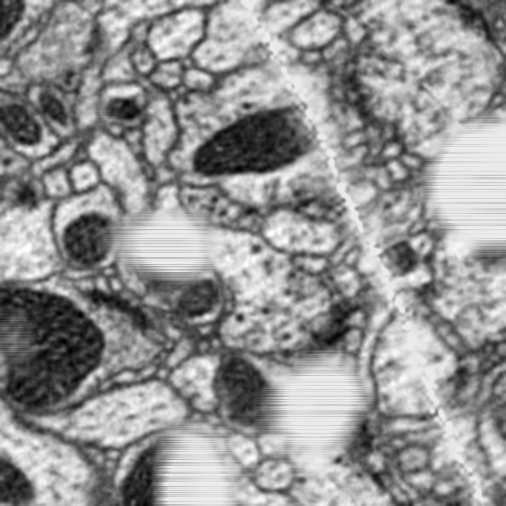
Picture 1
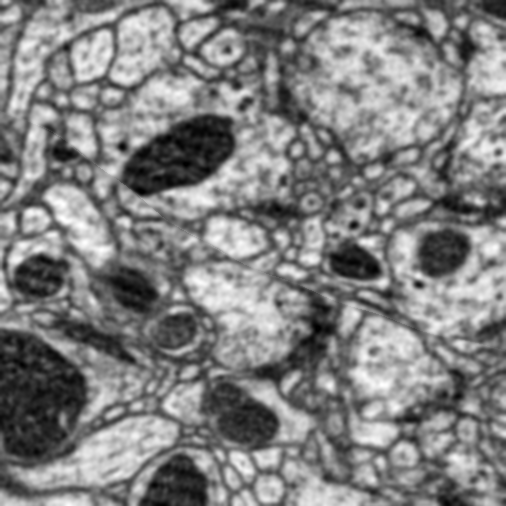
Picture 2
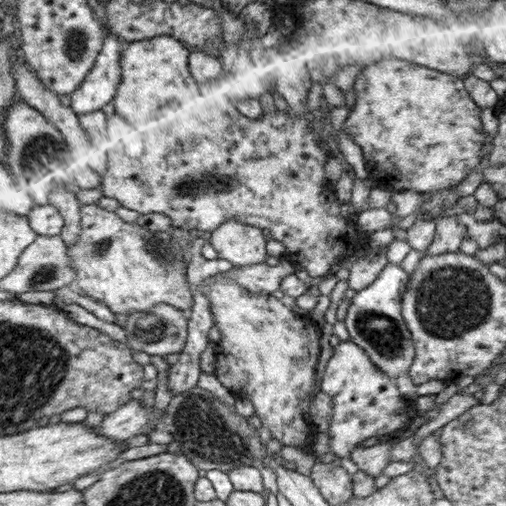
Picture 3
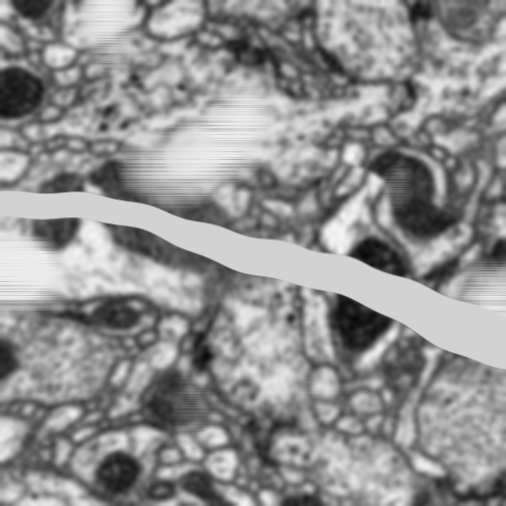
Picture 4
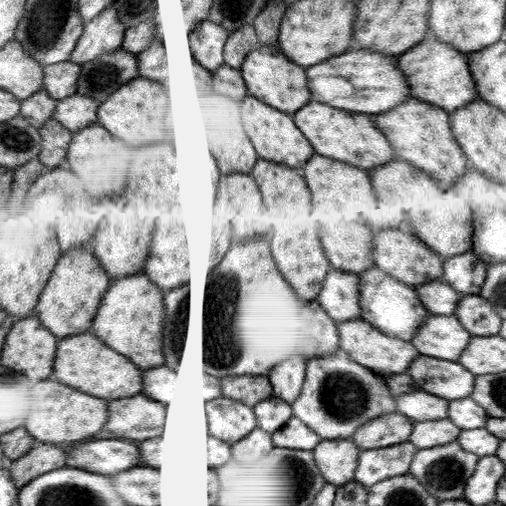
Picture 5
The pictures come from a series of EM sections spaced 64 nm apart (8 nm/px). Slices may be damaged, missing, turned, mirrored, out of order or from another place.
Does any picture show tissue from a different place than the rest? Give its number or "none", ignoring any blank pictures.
5

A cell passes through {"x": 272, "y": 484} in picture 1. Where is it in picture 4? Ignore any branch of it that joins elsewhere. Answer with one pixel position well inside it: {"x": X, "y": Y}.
{"x": 225, "y": 465}

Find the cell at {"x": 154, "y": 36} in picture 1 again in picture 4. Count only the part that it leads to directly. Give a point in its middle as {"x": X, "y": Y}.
{"x": 58, "y": 55}

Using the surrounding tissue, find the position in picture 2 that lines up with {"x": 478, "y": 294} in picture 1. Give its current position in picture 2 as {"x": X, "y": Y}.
{"x": 437, "y": 298}

